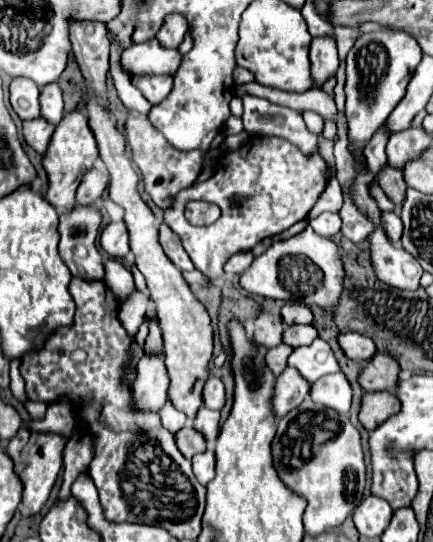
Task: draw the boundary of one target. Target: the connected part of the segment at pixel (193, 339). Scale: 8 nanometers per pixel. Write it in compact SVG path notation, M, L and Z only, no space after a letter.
M87 90L83 94L85 108L87 108L87 118L89 118L89 128L93 130L93 136L97 140L99 148L99 158L109 170L109 196L115 204L123 206L125 210L125 224L129 230L131 238L131 252L135 254L135 266L147 280L149 288L149 298L157 306L157 318L159 326L163 332L163 350L165 350L165 364L169 370L169 400L171 404L185 412L189 420L195 418L199 406L203 404L201 390L207 380L207 364L213 356L213 326L211 318L205 310L205 306L193 296L189 290L187 282L181 276L181 270L173 266L171 260L167 260L161 244L159 244L159 232L155 226L155 216L151 208L141 200L137 184L139 184L139 174L133 166L133 162L125 156L127 142L125 134L117 130L117 124L111 116L111 112L93 96L93 92Z

